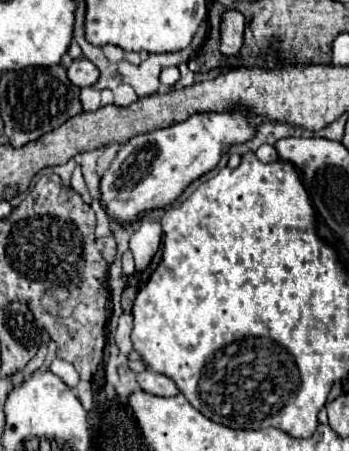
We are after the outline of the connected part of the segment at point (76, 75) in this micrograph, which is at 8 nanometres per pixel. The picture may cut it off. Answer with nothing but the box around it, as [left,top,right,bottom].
[68,57,100,87]

